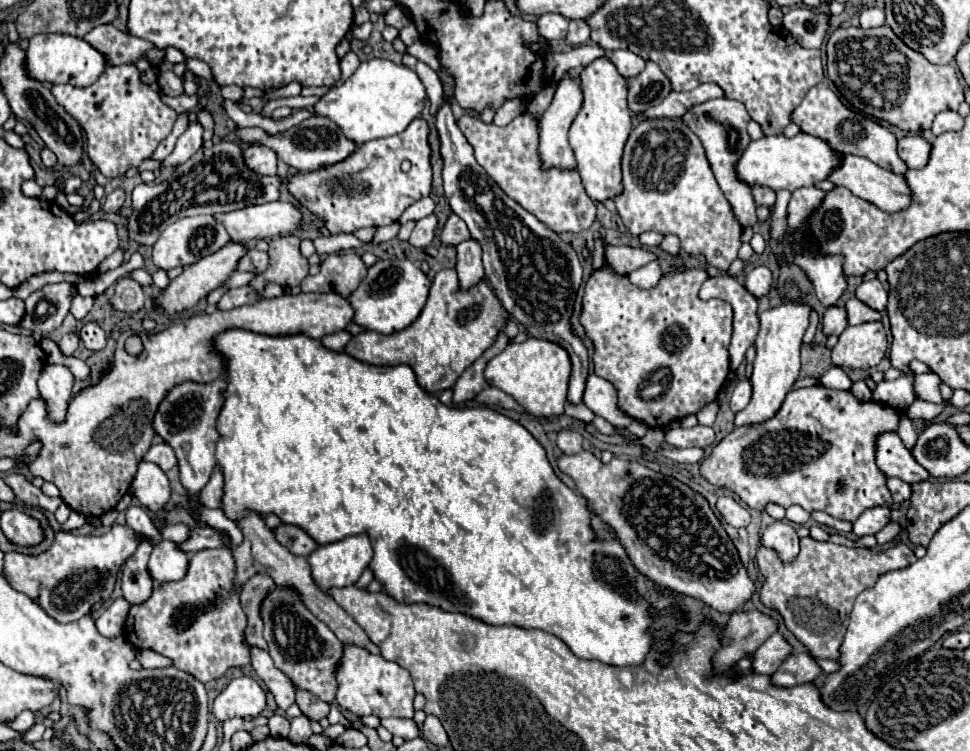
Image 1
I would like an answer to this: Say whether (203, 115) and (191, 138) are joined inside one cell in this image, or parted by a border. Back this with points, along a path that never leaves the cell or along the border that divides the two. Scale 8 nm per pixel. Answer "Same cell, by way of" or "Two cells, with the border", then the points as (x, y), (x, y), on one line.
Two cells, with the border (195, 119), (204, 128), (204, 142)

